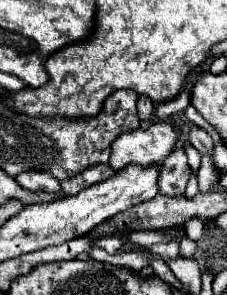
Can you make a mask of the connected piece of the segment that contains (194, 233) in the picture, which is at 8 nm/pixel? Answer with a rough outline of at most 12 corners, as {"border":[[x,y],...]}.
{"border":[[187,221],[186,235],[198,241],[204,234],[203,221]]}

